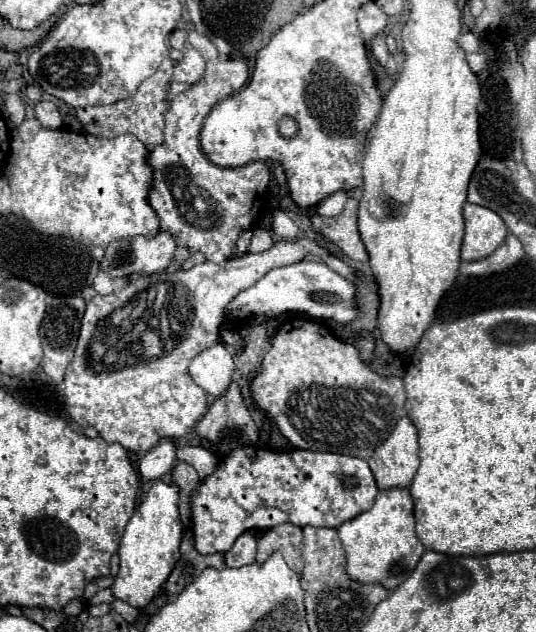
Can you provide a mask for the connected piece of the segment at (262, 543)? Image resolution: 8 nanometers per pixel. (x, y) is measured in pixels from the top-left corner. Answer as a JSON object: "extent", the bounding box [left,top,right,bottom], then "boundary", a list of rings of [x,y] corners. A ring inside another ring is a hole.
{"extent":[257,525,303,575],"boundary":[[[279,525],[275,531],[267,531],[257,545],[257,565],[263,565],[271,553],[279,551],[285,559],[285,563],[301,575],[303,571],[303,531],[295,525]]]}

